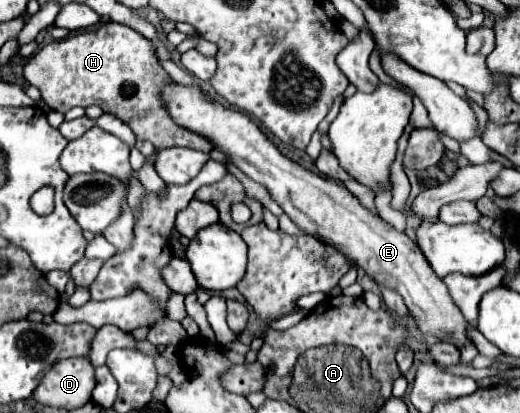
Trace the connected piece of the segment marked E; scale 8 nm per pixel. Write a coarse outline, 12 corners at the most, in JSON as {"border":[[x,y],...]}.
{"border":[[181,84],[169,114],[301,230],[403,296],[421,332],[471,342],[411,238],[285,158],[243,112]]}

